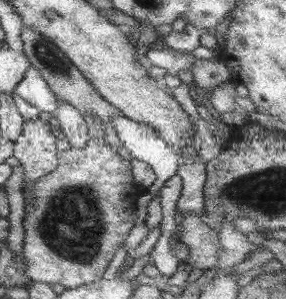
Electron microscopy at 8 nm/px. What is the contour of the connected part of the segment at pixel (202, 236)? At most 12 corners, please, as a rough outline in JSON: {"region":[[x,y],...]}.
{"region":[[187,212],[179,228],[190,264],[204,271],[222,257],[222,238],[198,214]]}

